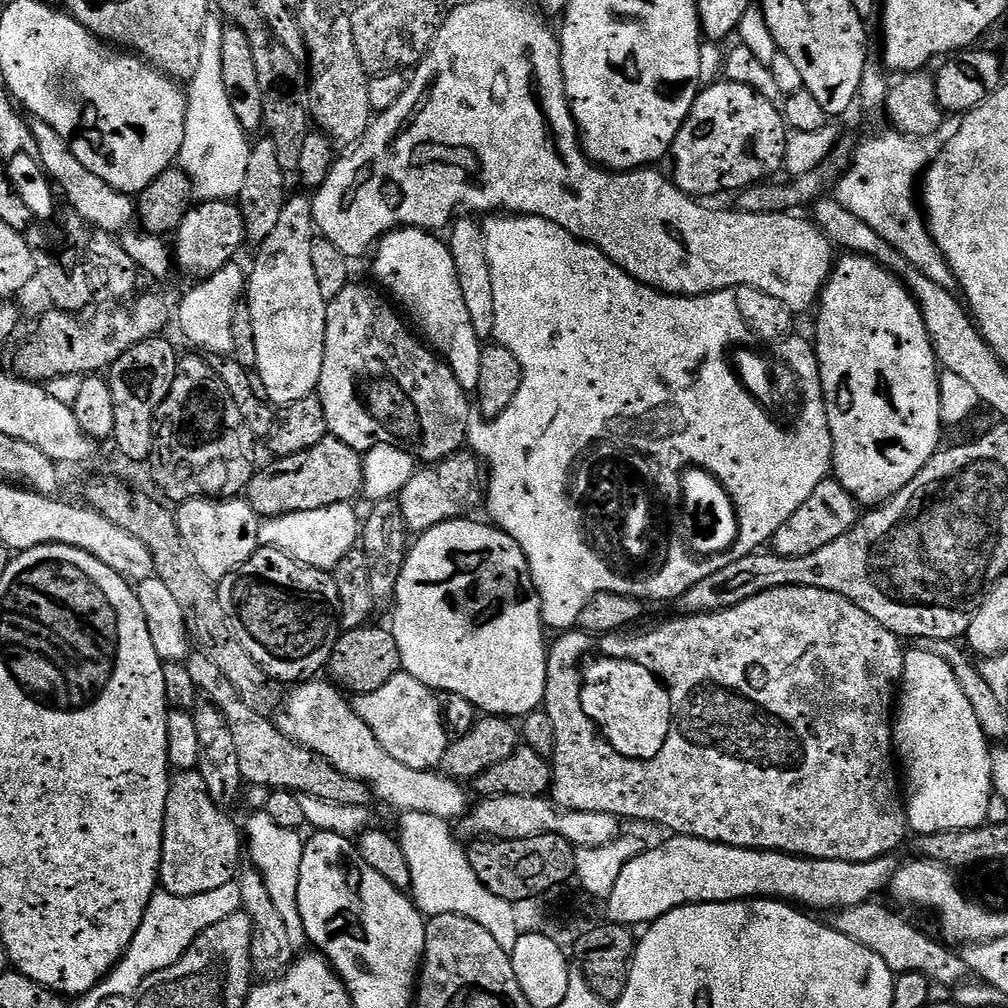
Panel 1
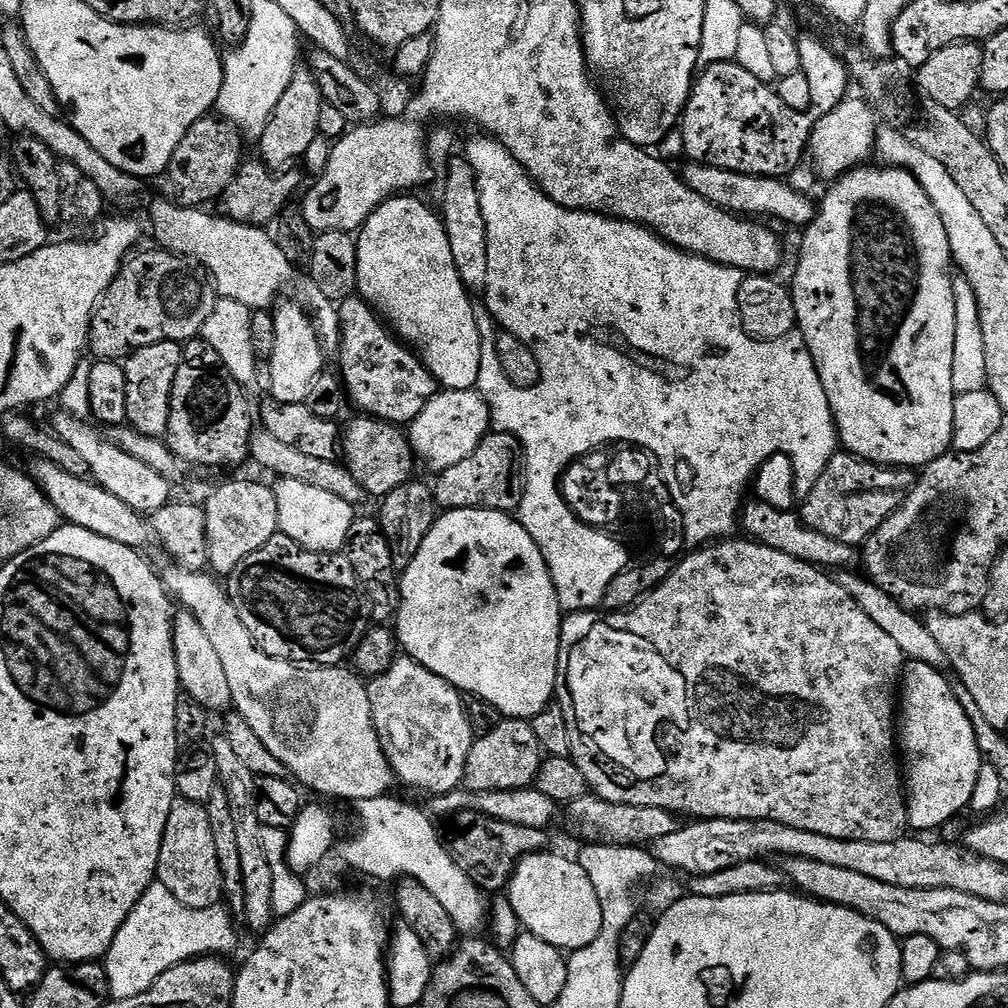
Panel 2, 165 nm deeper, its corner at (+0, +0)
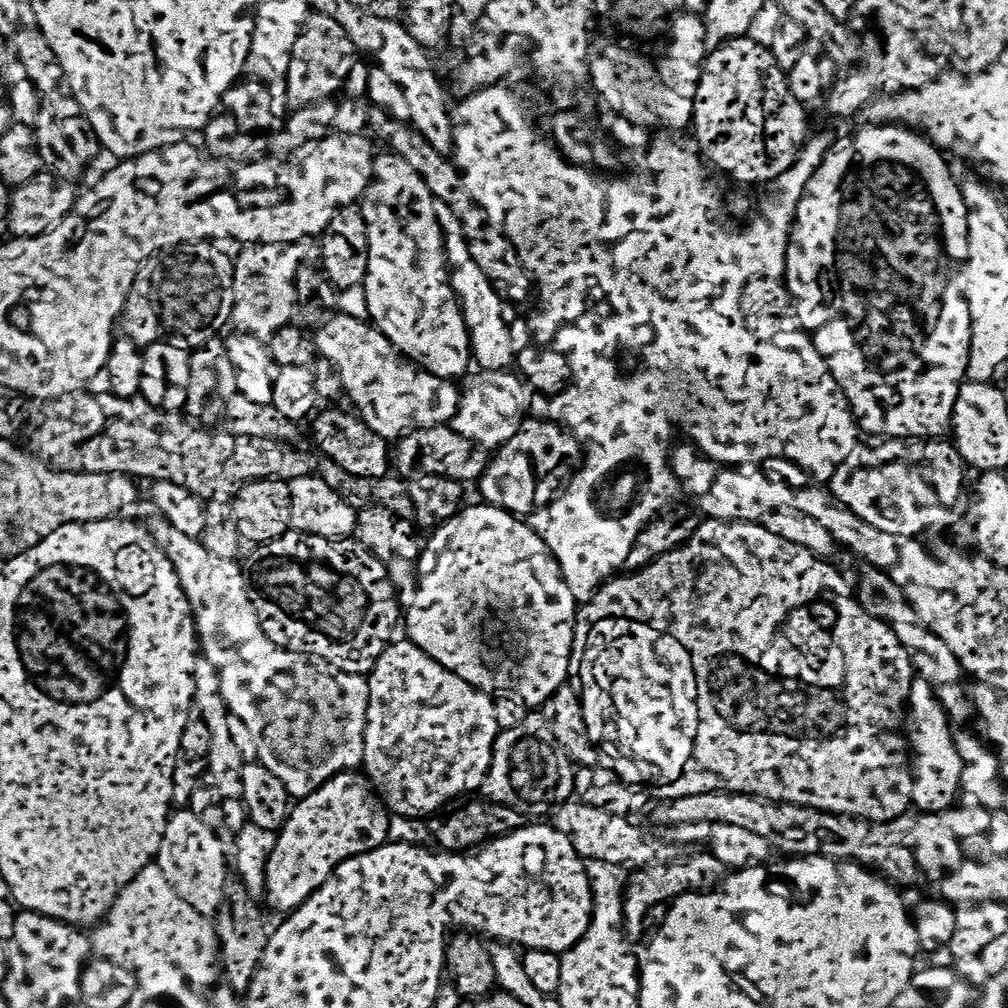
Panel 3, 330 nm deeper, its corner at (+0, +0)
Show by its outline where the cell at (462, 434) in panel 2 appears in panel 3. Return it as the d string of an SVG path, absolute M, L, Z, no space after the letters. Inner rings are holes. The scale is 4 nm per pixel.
M480 370L476 374L476 377L473 375L467 381L468 385L463 385L458 414L450 426L455 432L462 434L462 438L470 438L483 448L495 450L510 442L514 434L518 434L522 422L529 415L528 407L532 404L534 393L524 377L512 370L505 372Z

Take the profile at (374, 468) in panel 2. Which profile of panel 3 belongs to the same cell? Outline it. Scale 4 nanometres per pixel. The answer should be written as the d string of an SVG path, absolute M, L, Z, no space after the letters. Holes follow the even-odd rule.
M443 424L433 428L420 428L416 432L407 432L395 441L392 448L392 466L395 475L401 478L411 478L414 476L437 476L438 478L450 478L459 480L465 486L475 485L481 478L482 474L488 468L490 459L489 449L483 448L481 444L476 444L470 438L462 438L451 426Z

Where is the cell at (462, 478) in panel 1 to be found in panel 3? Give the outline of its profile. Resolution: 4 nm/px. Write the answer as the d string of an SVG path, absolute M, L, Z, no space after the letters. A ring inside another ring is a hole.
M526 418L518 434L514 434L510 442L495 449L494 455L488 461L488 468L478 481L479 499L483 503L493 508L501 508L503 512L511 512L517 518L531 517L533 512L552 503L568 487L569 482L582 466L582 445L579 440L572 437L572 433L567 428L547 418L532 419Z

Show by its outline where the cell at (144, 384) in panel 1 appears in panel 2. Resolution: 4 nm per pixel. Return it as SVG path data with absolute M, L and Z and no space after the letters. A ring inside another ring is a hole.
M174 340L139 348L123 361L126 378L125 414L127 423L138 434L157 438L167 437L172 387L182 361L184 361L184 349Z

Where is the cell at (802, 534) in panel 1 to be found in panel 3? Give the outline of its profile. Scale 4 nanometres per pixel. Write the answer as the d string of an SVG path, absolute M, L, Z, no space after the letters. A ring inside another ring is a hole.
M933 438L931 440L902 440L902 446L908 445L906 456L894 458L890 462L880 464L880 468L868 468L862 470L860 474L838 474L832 476L830 481L830 491L834 499L846 510L858 514L864 522L870 522L870 526L878 526L878 530L886 530L886 534L898 534L899 536L923 537L923 532L928 532L931 528L944 528L952 520L952 511L960 504L960 499L964 496L964 470L966 463L960 456L955 443L944 438Z

